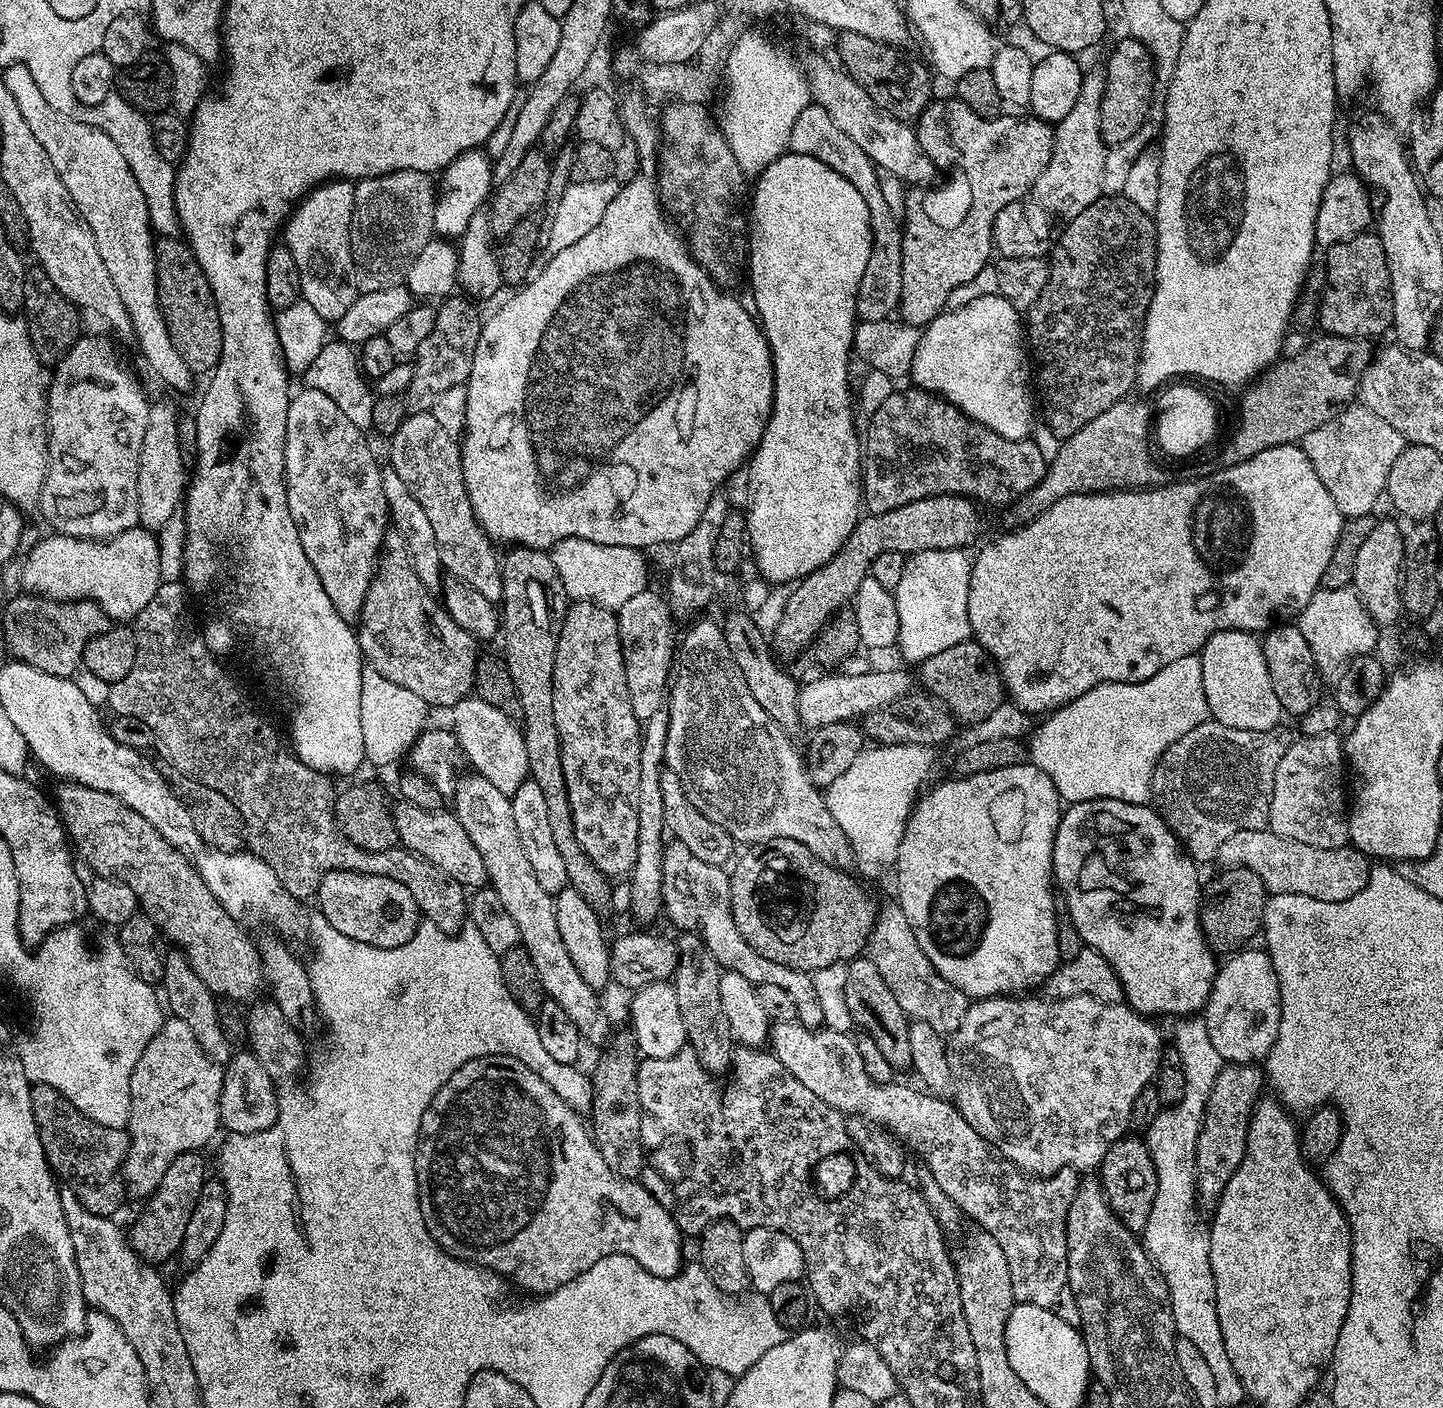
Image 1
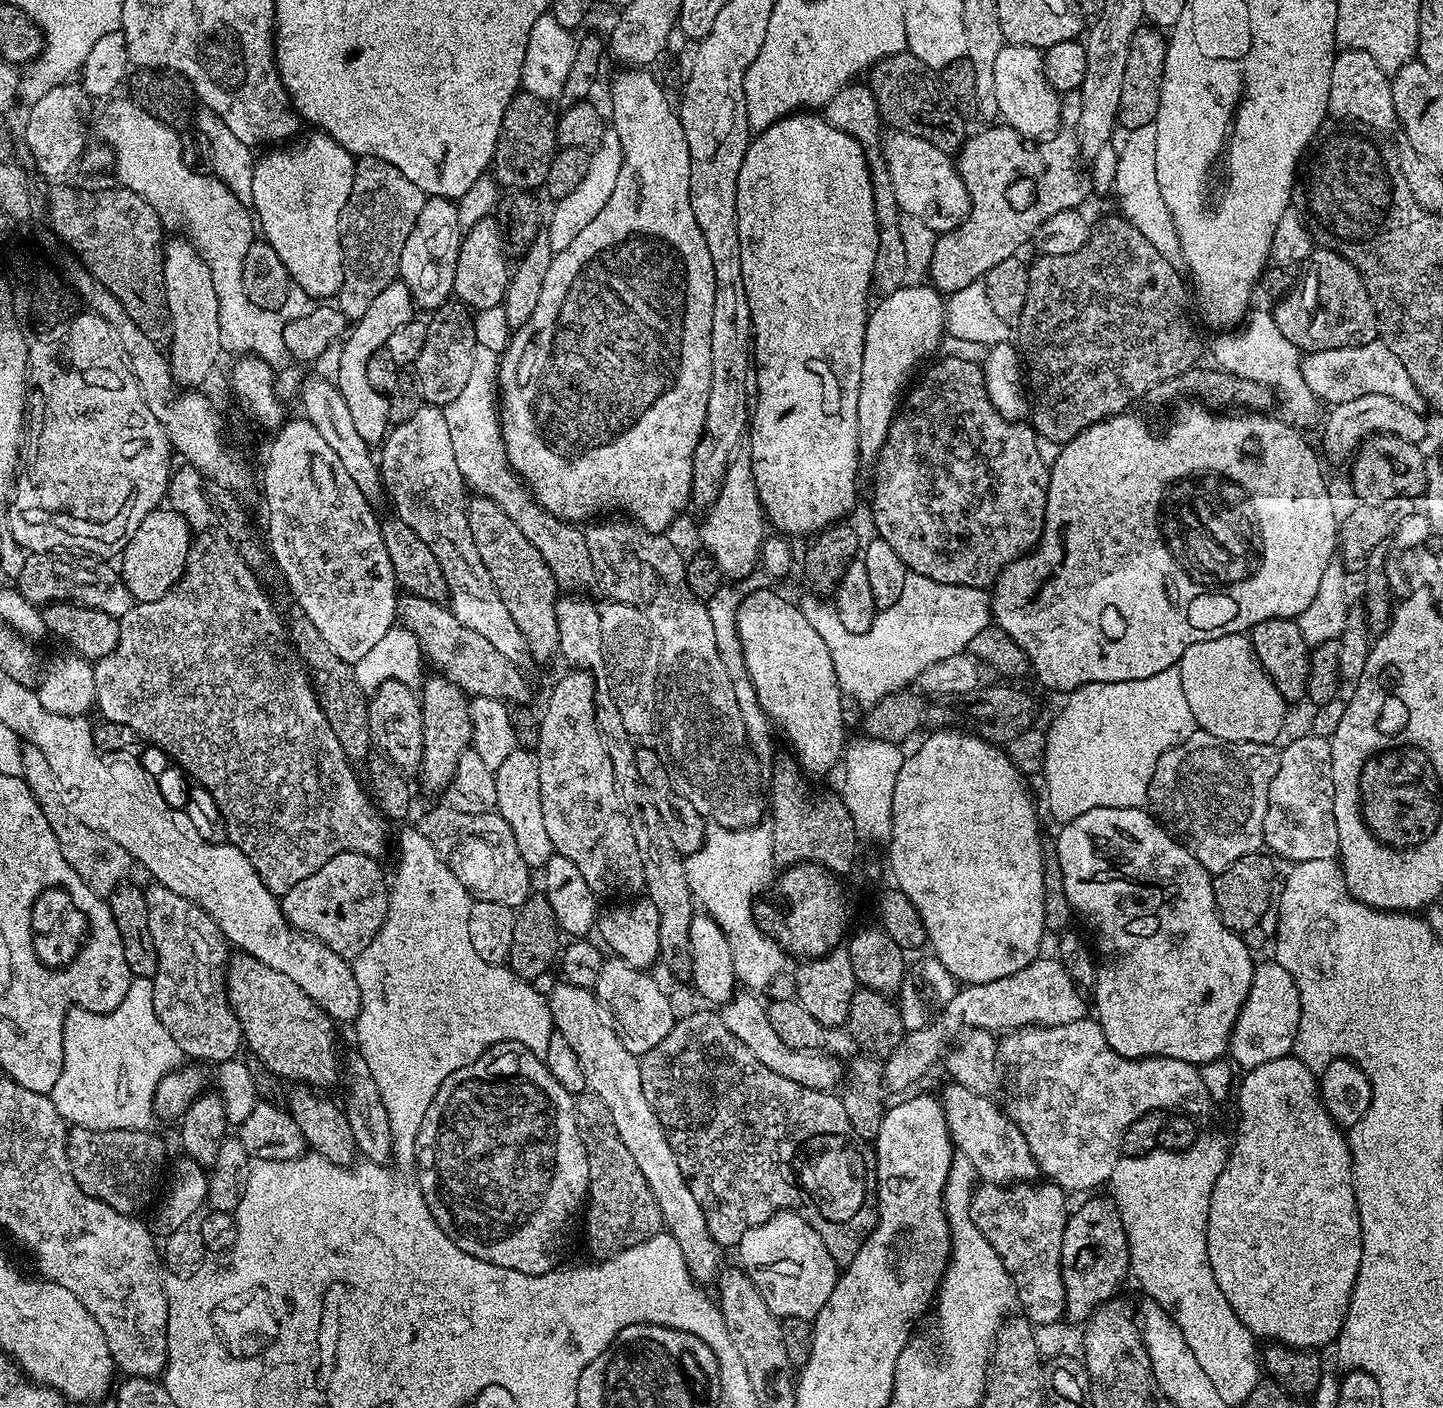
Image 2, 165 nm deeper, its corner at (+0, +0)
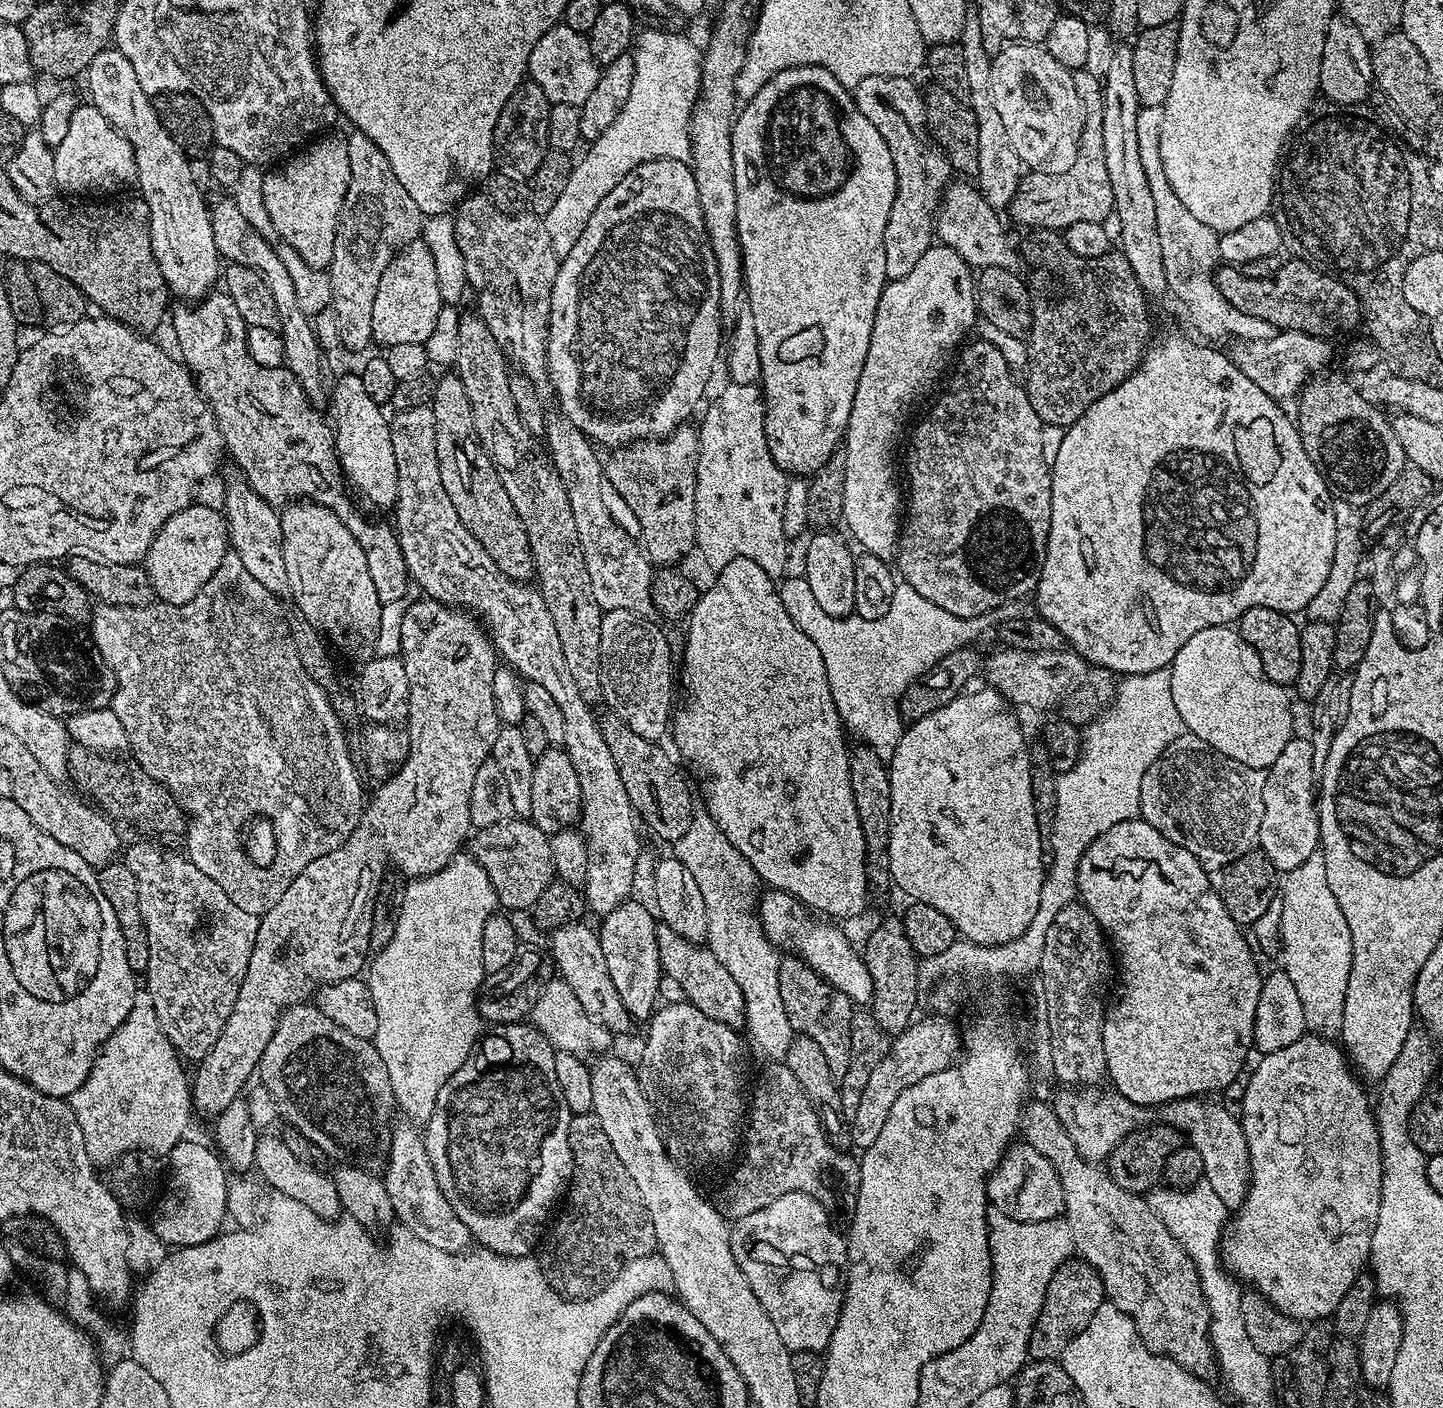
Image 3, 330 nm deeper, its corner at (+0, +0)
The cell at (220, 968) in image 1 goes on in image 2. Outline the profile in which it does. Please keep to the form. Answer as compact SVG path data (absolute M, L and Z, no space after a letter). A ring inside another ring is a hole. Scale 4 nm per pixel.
M239 950L227 957L222 979L228 1004L240 1023L243 1043L274 1075L317 1090L328 1090L324 1088L341 1079L342 1052L336 1049L337 1025L302 986L266 966L266 962L258 962L258 958Z

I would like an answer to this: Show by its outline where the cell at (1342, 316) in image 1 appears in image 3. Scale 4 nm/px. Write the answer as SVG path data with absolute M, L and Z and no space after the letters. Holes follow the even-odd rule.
M1303 259L1288 260L1273 276L1247 276L1247 271L1236 266L1220 266L1216 270L1216 285L1230 306L1270 322L1277 330L1305 332L1325 338L1333 338L1339 332L1348 332L1362 320L1360 299L1335 275L1321 270Z

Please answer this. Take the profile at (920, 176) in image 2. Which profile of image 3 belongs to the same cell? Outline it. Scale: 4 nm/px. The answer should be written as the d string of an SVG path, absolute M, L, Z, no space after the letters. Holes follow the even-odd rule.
M968 182L949 183L934 216L934 236L943 247L954 250L968 264L969 268L1011 268L1017 267L1018 252L1004 233L1001 213L982 198L980 189Z

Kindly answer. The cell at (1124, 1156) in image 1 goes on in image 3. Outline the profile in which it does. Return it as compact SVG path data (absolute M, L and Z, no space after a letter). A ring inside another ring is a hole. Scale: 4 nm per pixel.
M1070 1258L1062 1266L1058 1266L1058 1270L1054 1270L1054 1278L1050 1278L1050 1286L1046 1286L1046 1298L1030 1334L1029 1357L1032 1360L1059 1361L1072 1339L1082 1334L1086 1326L1090 1326L1094 1310L1098 1310L1098 1306L1105 1302L1102 1278L1098 1270L1094 1270L1094 1266L1079 1258Z

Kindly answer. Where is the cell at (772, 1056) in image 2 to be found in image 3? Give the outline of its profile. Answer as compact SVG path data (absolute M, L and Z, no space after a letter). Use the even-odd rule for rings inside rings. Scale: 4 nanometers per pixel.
M657 927L656 937L660 947L660 971L668 976L673 985L680 989L681 997L694 1005L706 1018L714 1018L726 1026L740 1030L745 1027L744 995L738 990L738 982L730 975L730 970L718 962L711 948L701 944L692 944L686 938L674 934L674 930Z

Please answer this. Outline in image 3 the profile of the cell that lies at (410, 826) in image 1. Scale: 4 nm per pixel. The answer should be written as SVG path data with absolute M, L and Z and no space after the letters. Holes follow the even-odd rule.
M513 818L486 826L471 837L470 854L480 863L482 870L486 870L501 909L530 910L538 902L542 890L552 884L556 871L550 858L548 838L549 833L538 830L538 826L528 818Z

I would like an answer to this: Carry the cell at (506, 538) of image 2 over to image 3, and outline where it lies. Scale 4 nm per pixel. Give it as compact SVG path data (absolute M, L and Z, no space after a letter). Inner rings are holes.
M449 374L437 379L430 407L434 414L438 474L442 474L442 486L446 486L458 518L462 518L462 526L478 538L482 550L494 558L494 566L502 574L512 580L531 581L534 569L526 526L522 526L522 518L518 518L518 510L514 510L514 502L510 502L510 494L506 494L506 486L502 486L502 478L498 478L498 470L494 470L494 462L490 462L478 438L478 430L474 430L470 398L466 398L466 386L462 386L459 376Z

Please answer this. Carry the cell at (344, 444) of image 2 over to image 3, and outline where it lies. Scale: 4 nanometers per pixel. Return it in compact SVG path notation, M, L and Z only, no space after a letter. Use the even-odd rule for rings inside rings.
M232 198L220 200L217 204L213 203L210 211L214 226L214 246L218 246L221 257L225 261L245 264L258 270L258 274L262 274L266 286L270 286L270 294L274 294L274 306L278 309L280 323L278 331L284 346L287 370L290 374L294 374L294 378L298 378L302 390L311 398L313 404L323 405L323 400L324 403L326 400L326 388L324 392L324 364L320 361L322 349L316 337L313 321L298 306L293 280L290 279L288 270L282 264L277 249L269 241L262 239L251 228L250 223L242 218L242 213Z

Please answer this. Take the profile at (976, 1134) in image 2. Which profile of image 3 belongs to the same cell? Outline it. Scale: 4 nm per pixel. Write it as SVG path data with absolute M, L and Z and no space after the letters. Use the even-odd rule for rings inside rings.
M1013 1142L1004 1151L1000 1165L988 1177L988 1202L991 1207L1002 1210L1006 1218L1014 1218L1018 1222L1053 1220L1064 1210L1062 1182L1058 1174L1054 1174L1054 1166L1050 1166L1034 1146Z

